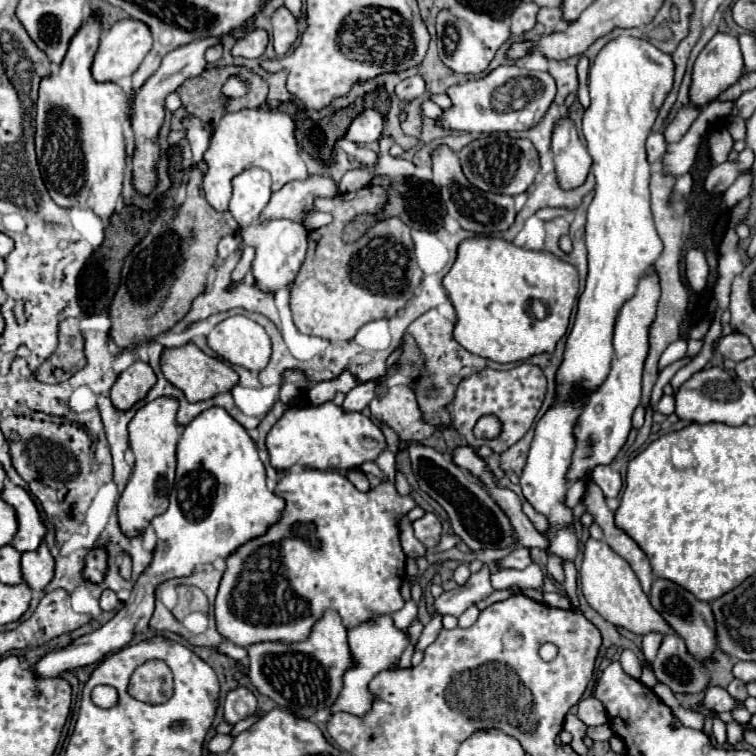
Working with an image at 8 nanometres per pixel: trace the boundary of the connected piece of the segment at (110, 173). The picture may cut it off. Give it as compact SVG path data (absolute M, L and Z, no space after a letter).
M91 14L69 42L69 50L55 72L39 84L37 118L35 118L35 148L43 182L51 198L63 208L93 208L95 214L107 222L121 196L125 170L125 136L123 122L127 120L127 94L115 82L97 82L91 76L93 56L99 48L101 14Z

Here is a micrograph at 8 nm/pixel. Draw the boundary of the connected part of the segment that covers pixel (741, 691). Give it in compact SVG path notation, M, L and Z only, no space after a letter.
M733 680L733 682L727 686L727 692L729 692L737 702L743 702L743 700L747 698L745 682L741 682L741 680Z

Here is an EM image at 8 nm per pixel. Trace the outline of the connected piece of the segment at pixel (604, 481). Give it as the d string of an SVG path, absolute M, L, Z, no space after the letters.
M595 466L591 472L591 480L603 490L605 496L615 498L623 486L619 472L613 472L609 466Z

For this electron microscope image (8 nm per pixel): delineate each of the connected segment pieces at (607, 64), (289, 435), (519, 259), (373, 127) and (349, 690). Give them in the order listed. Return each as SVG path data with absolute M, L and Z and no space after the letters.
M617 36L611 40L597 54L593 68L589 70L591 104L583 114L583 136L593 158L591 170L597 176L595 198L589 206L585 228L589 274L585 290L577 300L577 314L567 336L563 362L555 374L555 402L535 426L527 466L519 478L525 500L535 512L547 516L549 528L543 536L549 546L545 552L559 556L563 564L575 560L579 552L573 510L565 504L565 494L569 490L565 476L575 450L573 430L587 396L591 396L611 372L615 358L611 340L621 306L637 292L639 278L663 250L649 208L649 162L645 140L671 84L671 56L635 36Z
M323 402L317 406L287 408L285 414L269 430L265 444L269 452L269 462L275 470L287 470L297 464L317 470L347 472L367 460L373 462L379 452L385 450L385 436L371 418L359 412L347 414L341 406L335 406L333 402Z
M473 236L459 244L455 264L443 278L443 288L447 290L447 296L457 312L453 328L455 340L477 356L505 364L555 350L555 344L565 336L569 326L569 316L579 290L579 274L573 264L563 262L551 252L525 250L503 238Z
M369 108L353 118L353 122L345 132L345 138L355 144L367 144L379 140L381 134L383 134L383 116Z
M375 614L369 620L361 622L359 626L351 628L347 634L349 634L347 638L349 638L353 666L343 674L343 688L341 688L337 700L333 702L333 706L329 708L329 716L335 712L349 712L353 716L363 718L371 710L373 700L375 700L375 694L369 690L369 682L381 670L397 668L397 662L399 662L403 650L409 646L409 632L397 628L389 614Z

